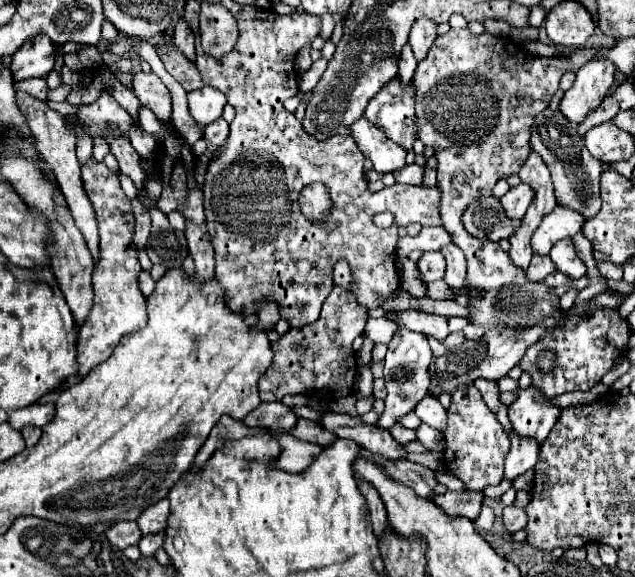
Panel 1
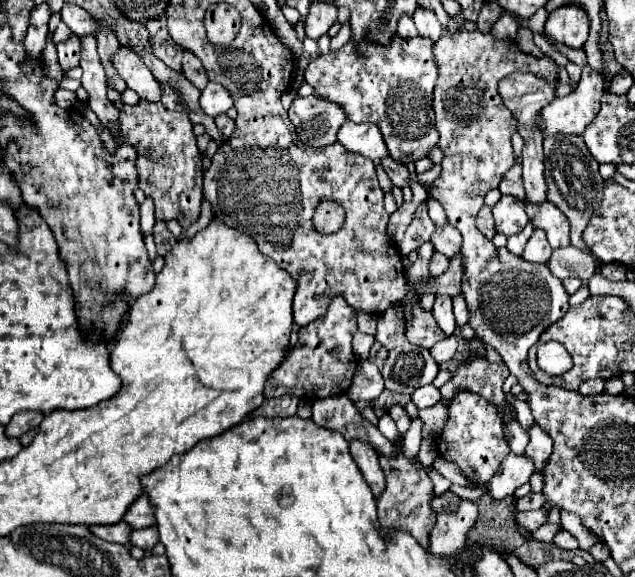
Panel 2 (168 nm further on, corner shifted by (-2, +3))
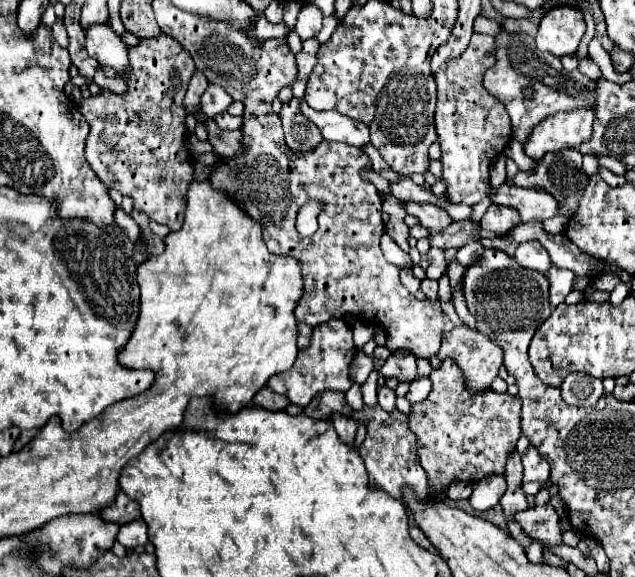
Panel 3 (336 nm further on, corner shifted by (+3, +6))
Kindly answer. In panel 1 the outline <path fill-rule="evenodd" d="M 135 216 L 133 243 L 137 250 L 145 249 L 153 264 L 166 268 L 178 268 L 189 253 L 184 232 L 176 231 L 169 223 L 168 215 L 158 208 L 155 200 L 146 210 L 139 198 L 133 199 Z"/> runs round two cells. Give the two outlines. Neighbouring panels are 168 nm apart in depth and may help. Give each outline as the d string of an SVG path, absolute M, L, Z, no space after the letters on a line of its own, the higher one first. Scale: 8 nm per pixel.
M139 198L133 199L131 203L132 211L135 216L133 243L137 246L137 250L142 250L147 244L151 230L151 221L148 216L148 210L142 206L141 202L139 202Z
M155 200L148 210L151 230L144 249L153 264L166 268L178 268L189 253L184 232L176 231L169 223L168 215L158 208Z

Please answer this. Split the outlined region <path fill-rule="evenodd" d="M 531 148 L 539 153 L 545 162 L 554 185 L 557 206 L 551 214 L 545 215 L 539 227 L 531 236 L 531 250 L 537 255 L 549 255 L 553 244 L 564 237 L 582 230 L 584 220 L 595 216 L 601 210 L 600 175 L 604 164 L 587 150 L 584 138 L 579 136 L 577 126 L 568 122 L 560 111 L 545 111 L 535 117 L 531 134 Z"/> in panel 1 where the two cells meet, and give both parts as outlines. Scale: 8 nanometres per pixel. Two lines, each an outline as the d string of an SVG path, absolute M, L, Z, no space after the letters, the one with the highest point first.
M545 109L535 117L530 143L551 175L557 206L580 212L584 219L595 216L602 206L600 175L604 164L589 153L584 138L577 132L576 124L568 122L559 110Z
M556 206L551 214L545 215L531 236L531 250L537 255L549 255L553 244L564 237L582 230L584 217L580 212Z

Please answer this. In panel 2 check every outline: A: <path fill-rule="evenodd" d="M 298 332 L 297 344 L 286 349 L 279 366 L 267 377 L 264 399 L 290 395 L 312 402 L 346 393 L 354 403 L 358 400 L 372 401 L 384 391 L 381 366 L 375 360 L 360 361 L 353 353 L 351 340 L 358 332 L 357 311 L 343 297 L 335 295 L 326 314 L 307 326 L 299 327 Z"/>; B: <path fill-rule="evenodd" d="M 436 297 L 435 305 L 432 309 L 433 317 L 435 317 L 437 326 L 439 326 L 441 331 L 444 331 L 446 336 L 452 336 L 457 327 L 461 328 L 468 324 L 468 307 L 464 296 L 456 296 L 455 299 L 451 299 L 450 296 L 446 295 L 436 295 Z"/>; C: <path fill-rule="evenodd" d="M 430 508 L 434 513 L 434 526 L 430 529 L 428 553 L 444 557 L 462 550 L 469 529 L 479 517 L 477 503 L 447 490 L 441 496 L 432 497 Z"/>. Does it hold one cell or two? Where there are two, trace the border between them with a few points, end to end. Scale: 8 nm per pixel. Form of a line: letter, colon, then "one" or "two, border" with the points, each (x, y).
A: two, border (360, 361), (357, 364), (346, 393)
B: two, border (452, 299), (453, 317), (458, 326)
C: one

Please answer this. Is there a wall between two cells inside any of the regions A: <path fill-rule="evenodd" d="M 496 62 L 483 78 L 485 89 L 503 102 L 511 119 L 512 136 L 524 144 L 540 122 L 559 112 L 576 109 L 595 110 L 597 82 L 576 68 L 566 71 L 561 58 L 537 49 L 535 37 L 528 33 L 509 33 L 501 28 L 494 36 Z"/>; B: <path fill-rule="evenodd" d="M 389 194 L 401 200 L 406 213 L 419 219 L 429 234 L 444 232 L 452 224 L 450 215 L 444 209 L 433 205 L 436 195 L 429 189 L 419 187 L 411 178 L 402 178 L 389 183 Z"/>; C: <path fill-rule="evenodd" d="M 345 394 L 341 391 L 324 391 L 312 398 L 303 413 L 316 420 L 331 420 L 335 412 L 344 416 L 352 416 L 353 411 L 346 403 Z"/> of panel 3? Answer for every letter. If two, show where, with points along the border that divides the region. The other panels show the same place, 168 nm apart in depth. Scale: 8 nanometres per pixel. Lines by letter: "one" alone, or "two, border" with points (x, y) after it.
A: one
B: two, border (401, 200), (412, 199), (431, 203)
C: one

